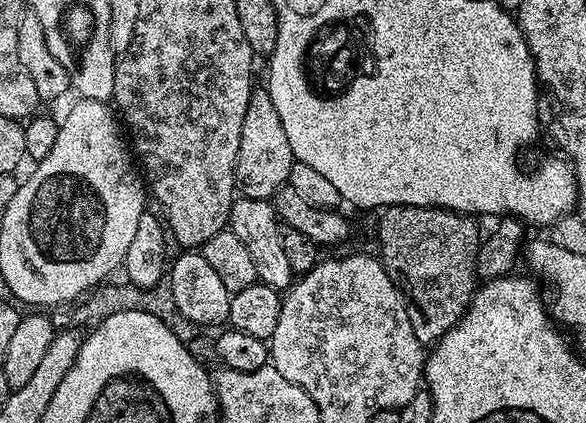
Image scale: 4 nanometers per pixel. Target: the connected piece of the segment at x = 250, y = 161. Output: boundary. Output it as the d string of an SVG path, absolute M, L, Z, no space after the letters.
M253 90L250 105L246 105L246 117L242 120L242 137L238 141L238 153L236 154L236 187L239 194L246 199L271 200L276 192L287 184L293 162L290 141L286 137L286 129L282 129L278 109L274 109L274 101L270 101L267 90Z

